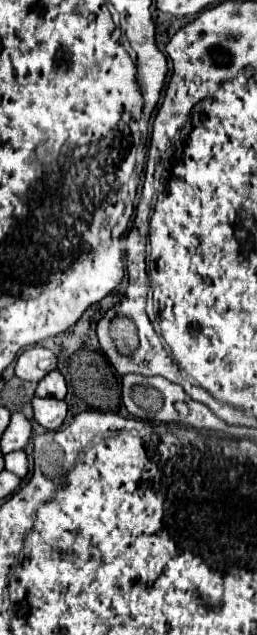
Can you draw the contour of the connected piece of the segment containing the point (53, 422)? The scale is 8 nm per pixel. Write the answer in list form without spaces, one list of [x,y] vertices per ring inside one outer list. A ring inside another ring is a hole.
[[[35,396],[33,410],[35,410],[35,420],[47,430],[57,430],[67,416],[65,400],[57,400],[57,398],[37,398]]]

